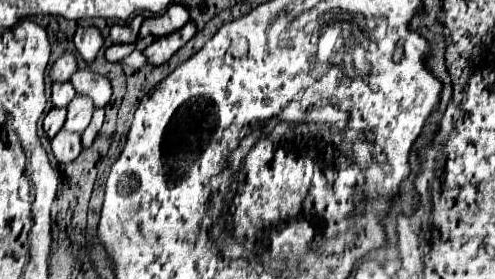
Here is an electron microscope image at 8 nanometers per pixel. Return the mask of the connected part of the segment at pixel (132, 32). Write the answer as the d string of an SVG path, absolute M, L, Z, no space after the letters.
M140 18L138 20L132 20L128 24L114 24L110 28L112 42L116 42L116 44L136 42L136 38L138 38L138 26L140 26Z

